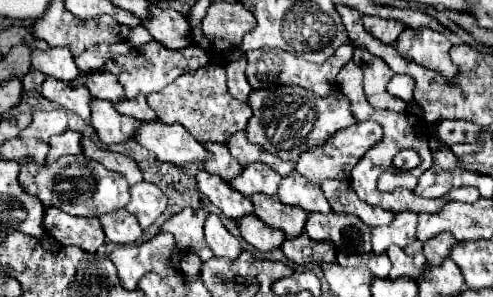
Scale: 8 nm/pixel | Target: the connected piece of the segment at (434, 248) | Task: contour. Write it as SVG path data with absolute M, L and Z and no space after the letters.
M438 234L436 238L428 240L428 242L414 242L412 246L406 248L408 254L416 254L418 250L426 256L426 260L432 264L432 266L440 266L448 256L450 256L450 250L456 246L456 238L452 238L452 234Z

